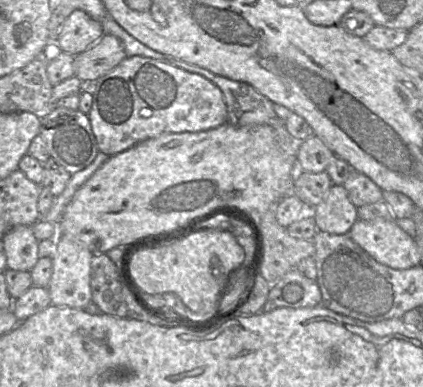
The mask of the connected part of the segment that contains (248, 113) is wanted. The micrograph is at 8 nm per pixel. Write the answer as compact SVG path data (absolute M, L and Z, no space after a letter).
M180 61L180 68L202 75L221 89L230 124L239 127L267 124L275 129L286 129L285 120L274 111L274 103L250 84L214 74L185 61Z

